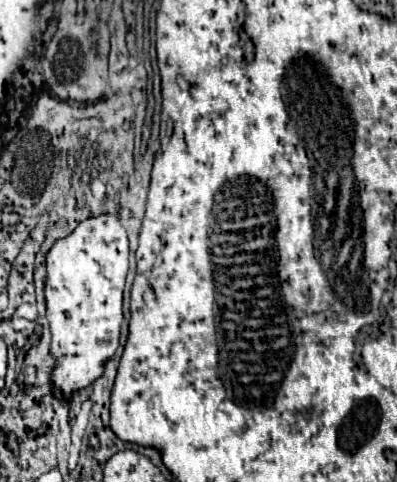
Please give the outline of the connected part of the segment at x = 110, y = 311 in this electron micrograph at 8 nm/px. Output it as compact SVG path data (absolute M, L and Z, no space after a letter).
M113 214L91 216L51 246L45 264L45 316L51 328L50 351L55 358L51 390L55 398L69 402L73 400L71 392L79 392L103 376L105 362L119 348L123 288L129 270L129 240L125 228Z

